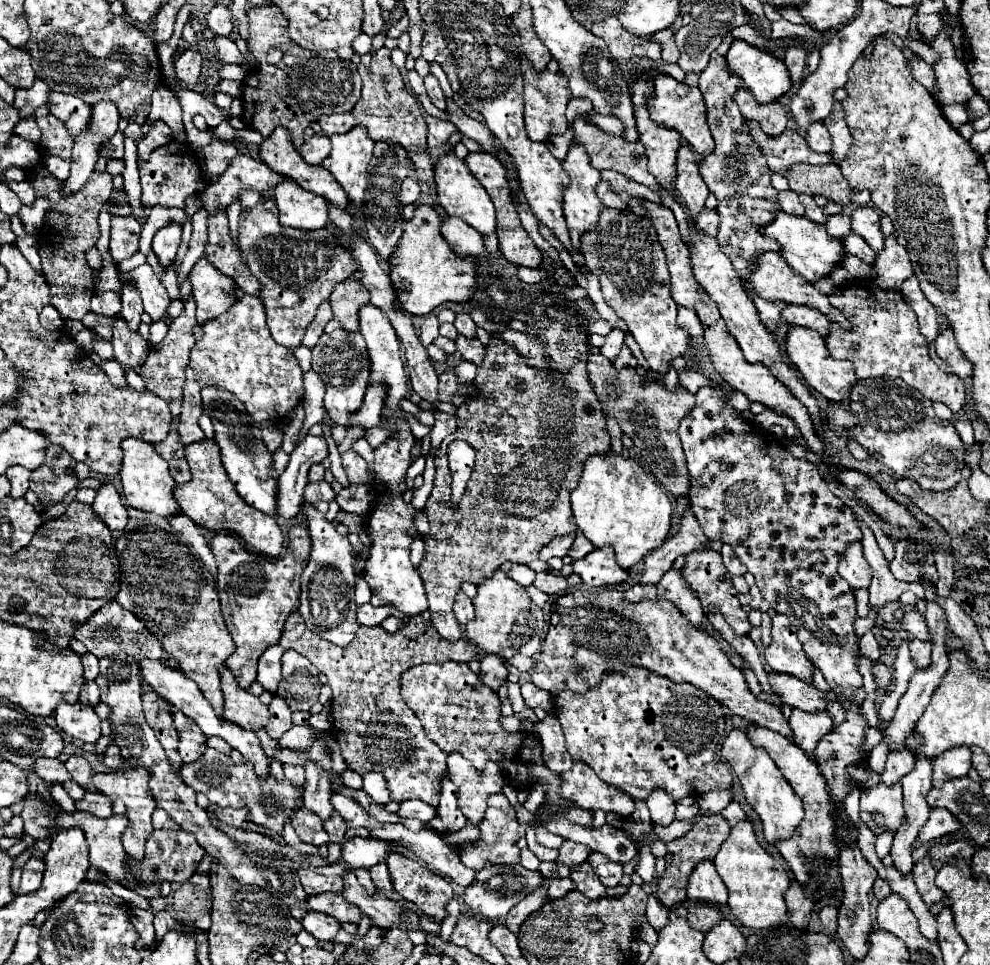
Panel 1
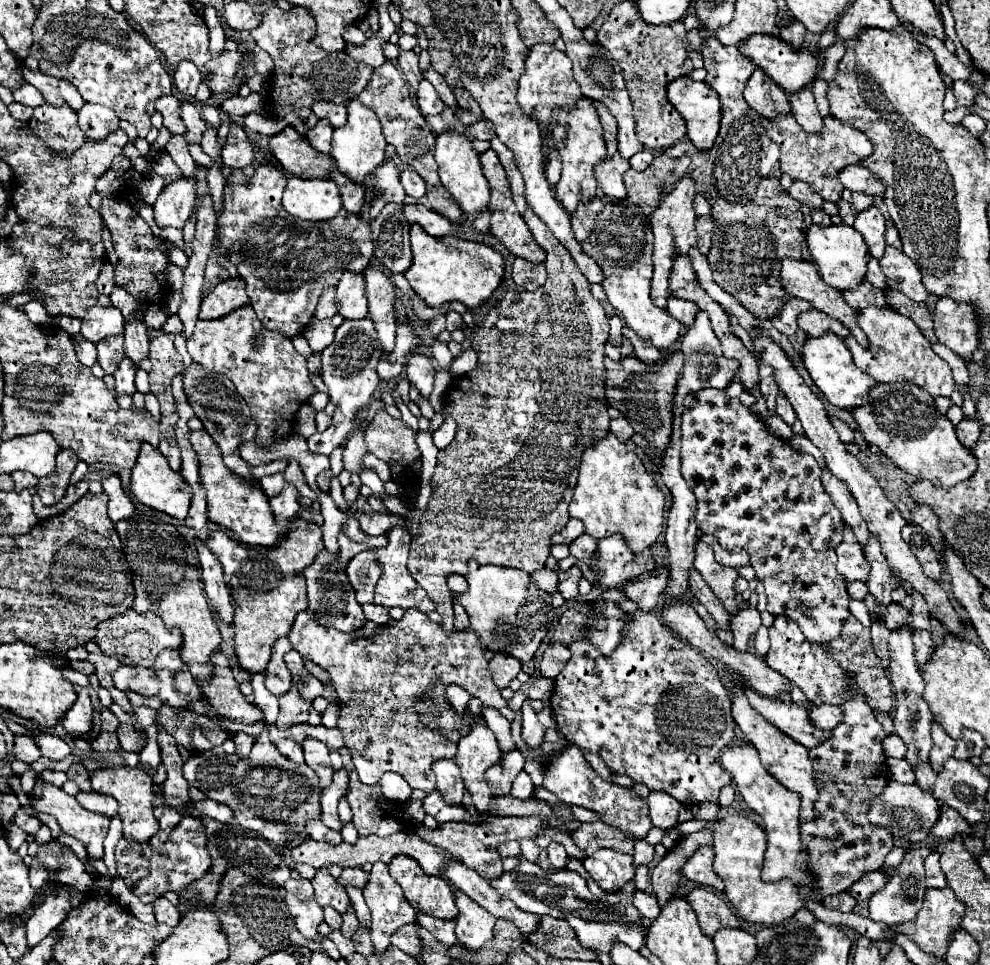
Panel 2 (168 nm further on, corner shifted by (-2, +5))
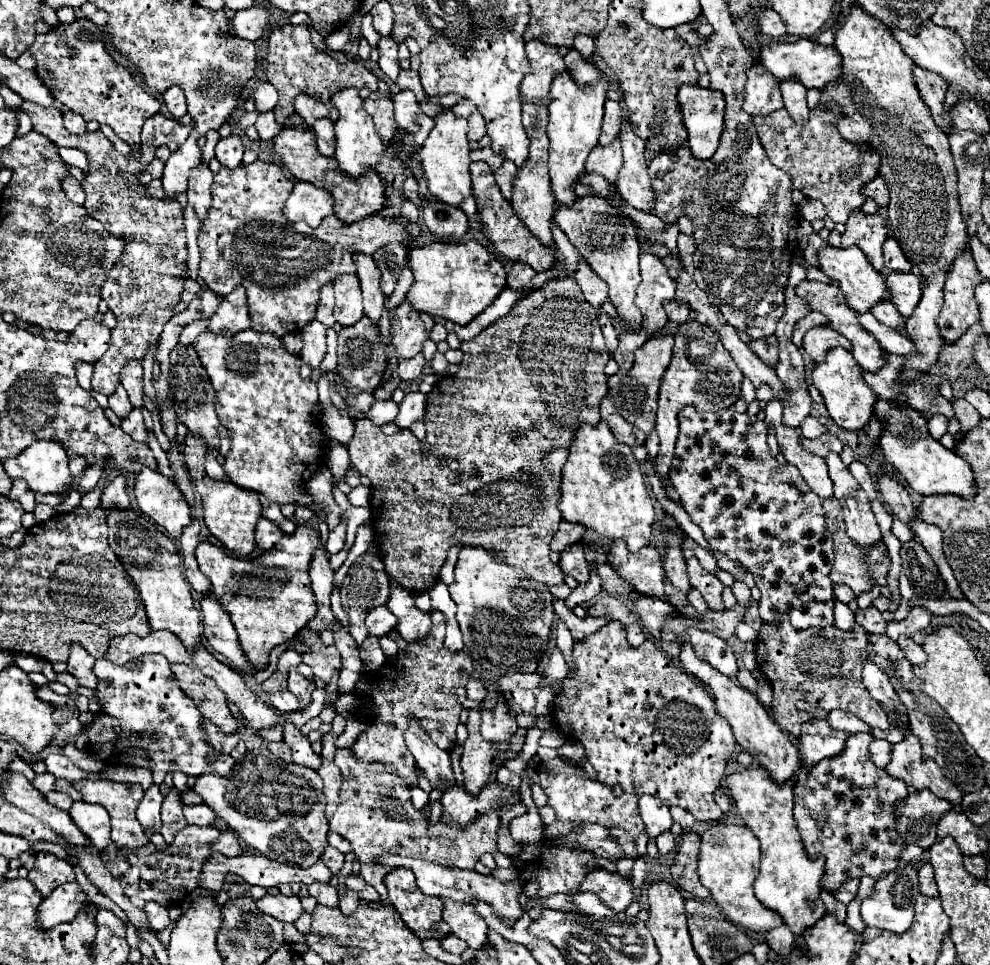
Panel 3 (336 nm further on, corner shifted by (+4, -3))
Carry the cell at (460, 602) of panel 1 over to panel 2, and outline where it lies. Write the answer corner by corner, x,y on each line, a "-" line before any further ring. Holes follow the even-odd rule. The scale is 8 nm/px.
455,598
453,600
453,610
455,610
455,632
461,632
461,630
467,630
469,628
469,616
465,612
465,608
459,604
459,600

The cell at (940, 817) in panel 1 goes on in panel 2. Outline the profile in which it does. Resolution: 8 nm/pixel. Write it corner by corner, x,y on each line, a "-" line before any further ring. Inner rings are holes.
942,804
939,824
935,824
935,828
931,830
931,836
951,840
951,836
955,836
955,834
973,835
972,826
957,810
949,808
947,804
-
943,808
947,808
947,810
943,810

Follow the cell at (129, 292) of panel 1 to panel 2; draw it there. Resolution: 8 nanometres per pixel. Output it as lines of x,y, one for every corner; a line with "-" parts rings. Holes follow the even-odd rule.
131,320
125,324
125,356
139,366
149,356
149,338
143,322

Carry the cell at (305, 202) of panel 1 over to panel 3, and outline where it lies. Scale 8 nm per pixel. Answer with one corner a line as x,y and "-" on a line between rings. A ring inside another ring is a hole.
297,182
291,196
285,202
283,214
291,222
307,222
311,228
317,228
321,220
333,212
333,196
313,186
311,182

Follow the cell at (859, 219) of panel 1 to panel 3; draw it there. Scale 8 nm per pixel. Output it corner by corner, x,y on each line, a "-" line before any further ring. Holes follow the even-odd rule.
853,212
849,214
849,220
845,224
845,234
843,234
843,248
849,246
859,246
865,256
869,258
871,266
881,272
883,268
883,242
887,238
887,228
883,224
881,214
863,214
863,212

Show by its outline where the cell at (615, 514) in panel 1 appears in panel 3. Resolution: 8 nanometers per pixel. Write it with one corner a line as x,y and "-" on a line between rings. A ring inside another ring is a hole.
605,420
599,426
585,424
577,432
569,448
569,460
563,466
559,510
573,524
591,528
609,540
623,540
629,552
639,552
643,546
649,546
655,510
641,466
633,458
631,448
613,438

